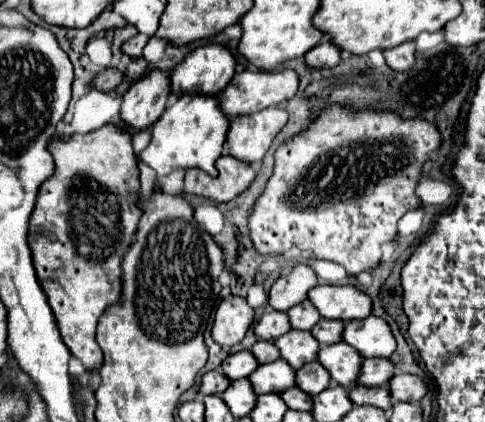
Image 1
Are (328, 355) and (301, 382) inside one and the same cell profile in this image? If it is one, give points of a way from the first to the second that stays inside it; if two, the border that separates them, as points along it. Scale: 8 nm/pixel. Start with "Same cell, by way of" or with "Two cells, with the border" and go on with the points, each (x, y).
Two cells, with the border (316, 359), (321, 363), (321, 366), (323, 366), (323, 368), (327, 370), (328, 375), (332, 378), (332, 382)

